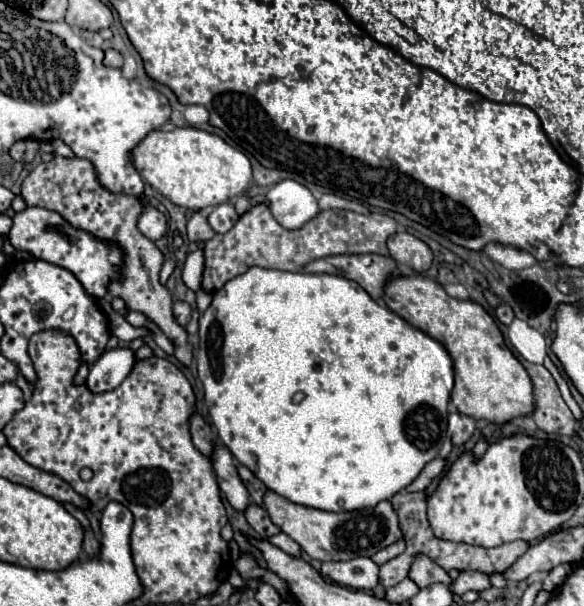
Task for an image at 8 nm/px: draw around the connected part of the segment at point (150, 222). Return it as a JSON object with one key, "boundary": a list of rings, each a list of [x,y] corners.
{"boundary":[[[147,206],[145,212],[141,214],[139,218],[139,230],[143,236],[147,236],[149,240],[159,240],[165,236],[165,230],[167,230],[167,222],[165,222],[165,216],[153,208],[153,206]]]}

